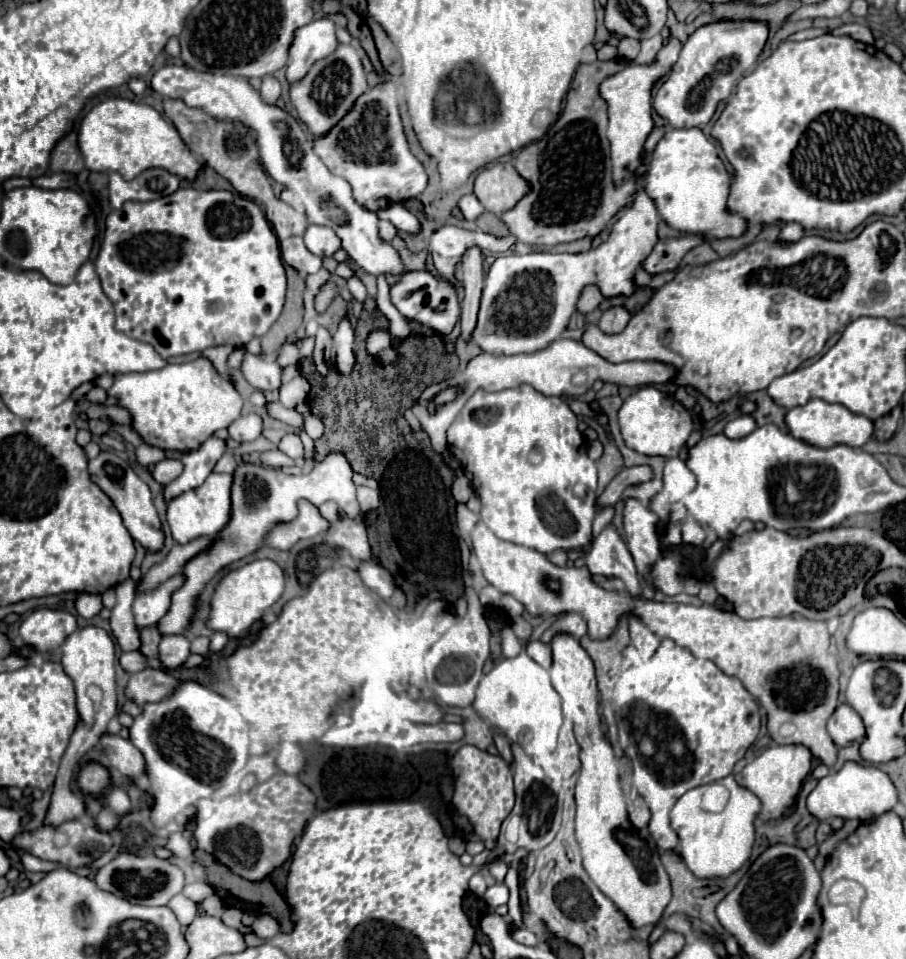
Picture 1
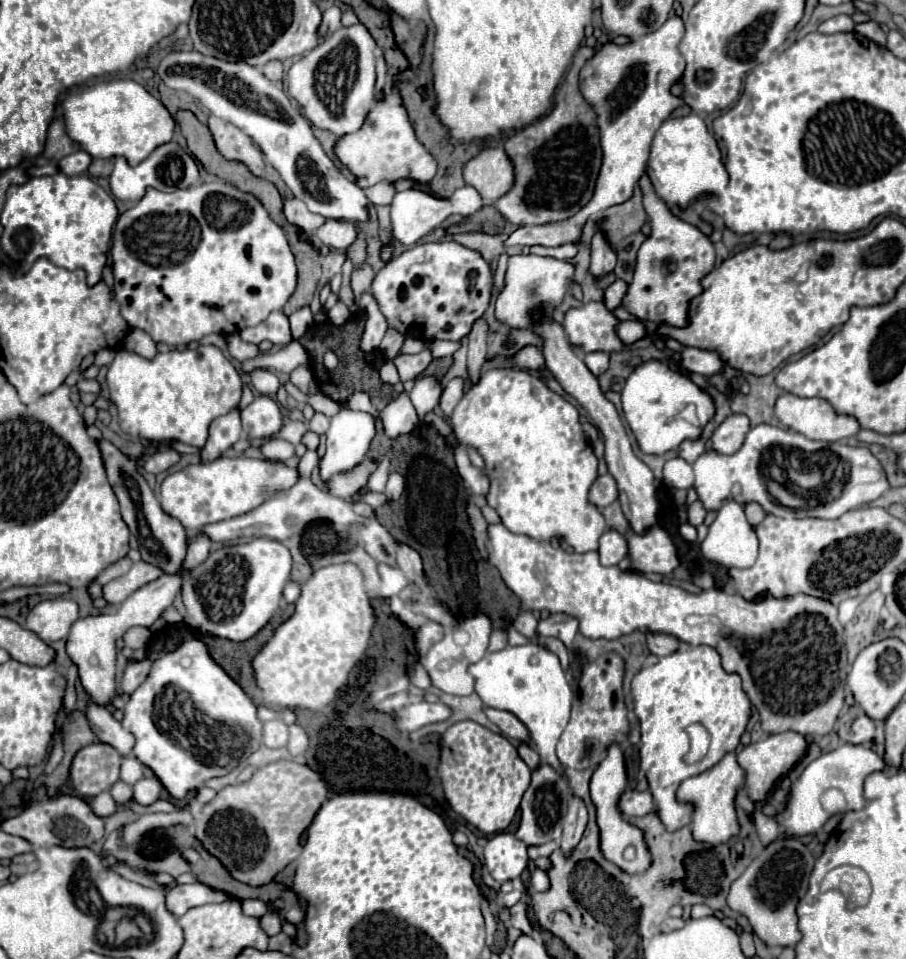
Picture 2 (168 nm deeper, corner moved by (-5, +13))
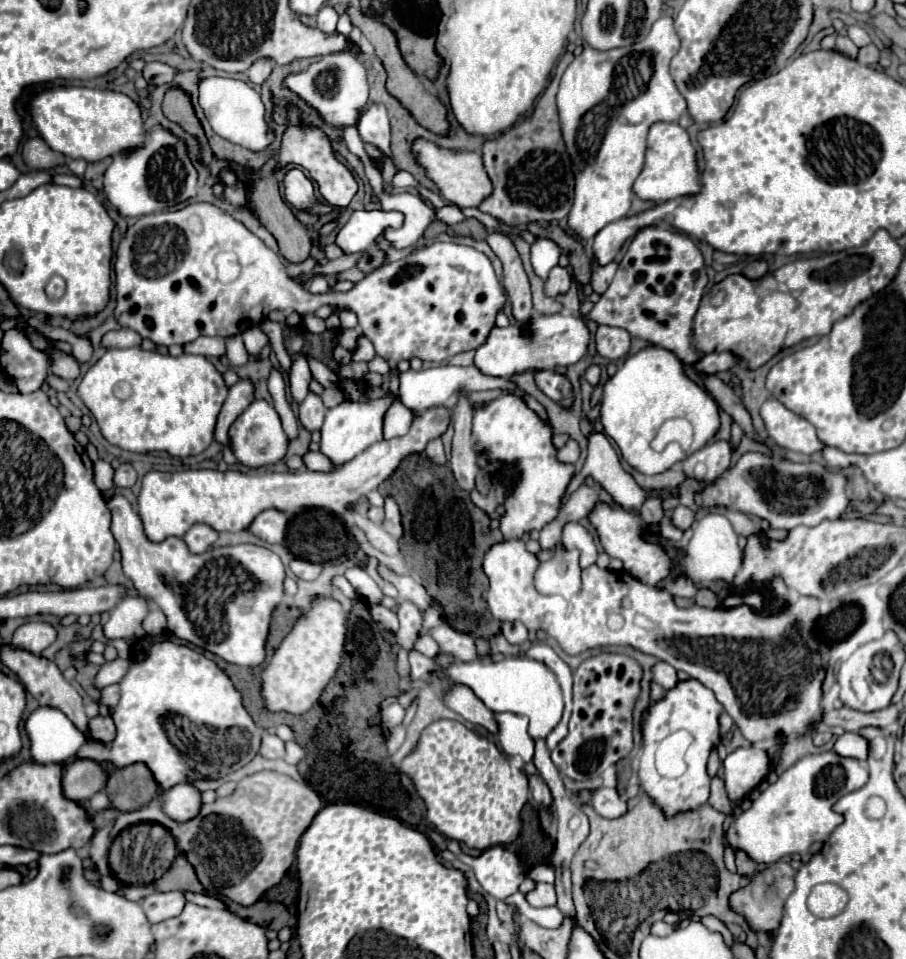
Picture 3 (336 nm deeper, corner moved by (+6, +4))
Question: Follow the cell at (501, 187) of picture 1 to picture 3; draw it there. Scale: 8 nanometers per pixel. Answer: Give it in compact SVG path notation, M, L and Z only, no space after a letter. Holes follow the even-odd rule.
M416 138L416 142L412 142L412 154L414 154L416 162L426 170L428 180L432 180L436 184L436 188L448 202L452 202L460 208L480 206L480 202L492 194L492 182L484 170L482 154L440 148L438 144L424 140L424 138Z

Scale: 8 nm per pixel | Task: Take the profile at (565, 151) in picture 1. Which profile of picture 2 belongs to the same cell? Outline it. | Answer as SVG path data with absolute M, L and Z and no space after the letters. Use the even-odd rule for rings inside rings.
M579 47L563 85L557 89L555 109L547 117L509 137L505 143L505 151L515 167L515 187L503 195L495 207L515 225L545 225L565 221L583 209L583 205L587 205L587 201L593 197L603 151L599 127L595 125L595 111L579 93L579 71L593 55L593 47Z

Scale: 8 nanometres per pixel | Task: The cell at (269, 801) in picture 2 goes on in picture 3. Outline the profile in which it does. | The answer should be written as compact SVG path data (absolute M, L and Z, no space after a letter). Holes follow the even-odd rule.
M264 770L240 780L234 794L204 804L196 818L176 824L172 834L178 850L182 850L194 866L204 892L252 906L266 890L284 878L294 862L298 838L320 810L322 800L310 786Z

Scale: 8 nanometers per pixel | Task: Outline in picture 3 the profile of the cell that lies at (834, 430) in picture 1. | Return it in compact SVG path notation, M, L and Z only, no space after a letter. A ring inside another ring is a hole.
M768 398L762 404L762 420L766 424L768 436L778 444L798 454L814 454L824 448L824 444L818 440L814 426L790 412L786 406L782 406L776 398Z

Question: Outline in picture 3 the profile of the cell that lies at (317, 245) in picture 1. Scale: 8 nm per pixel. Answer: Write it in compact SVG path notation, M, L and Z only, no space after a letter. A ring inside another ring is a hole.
M356 210L350 220L340 228L336 236L336 244L346 252L364 252L376 244L378 236L384 236L388 228L400 228L404 222L404 214L396 210Z

